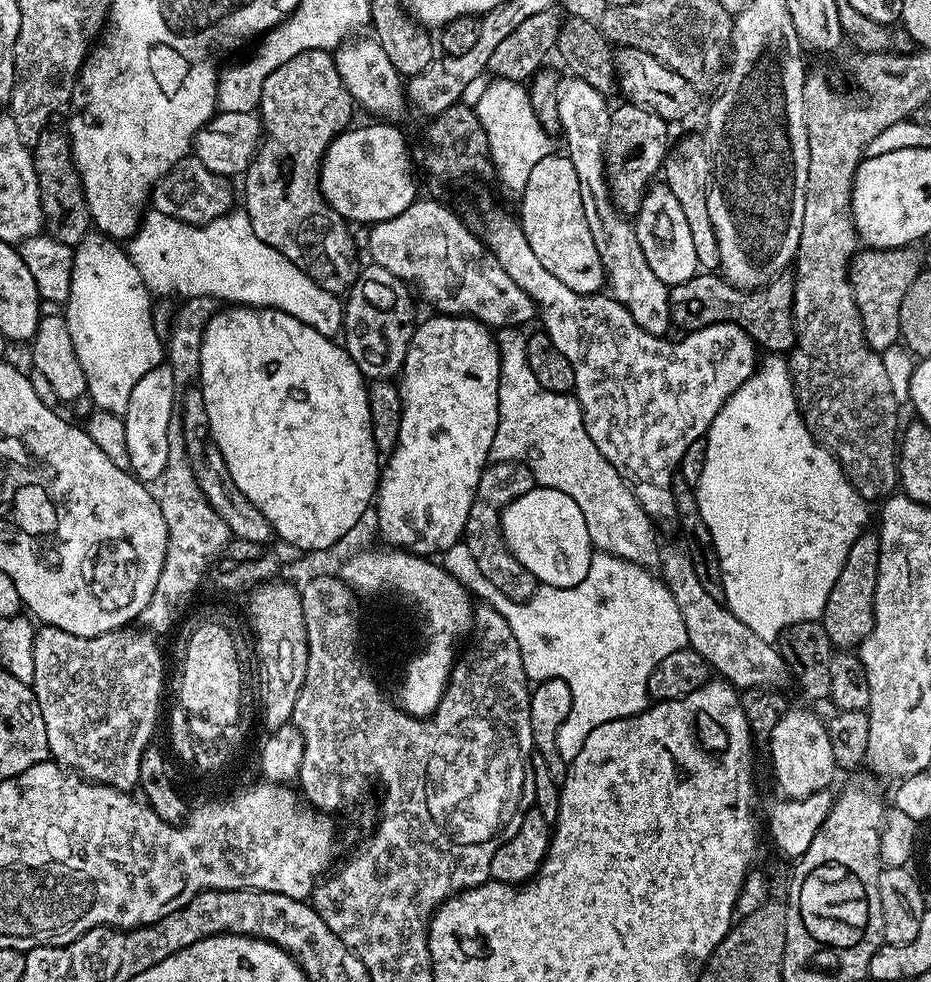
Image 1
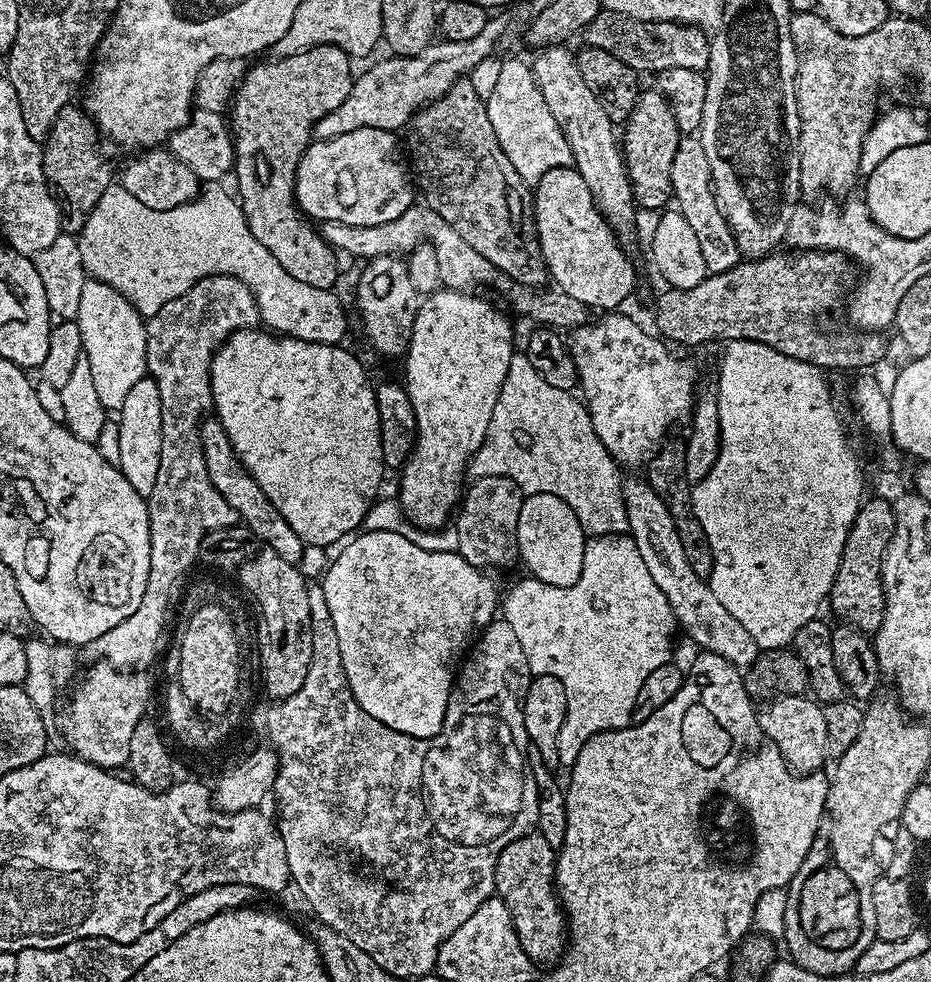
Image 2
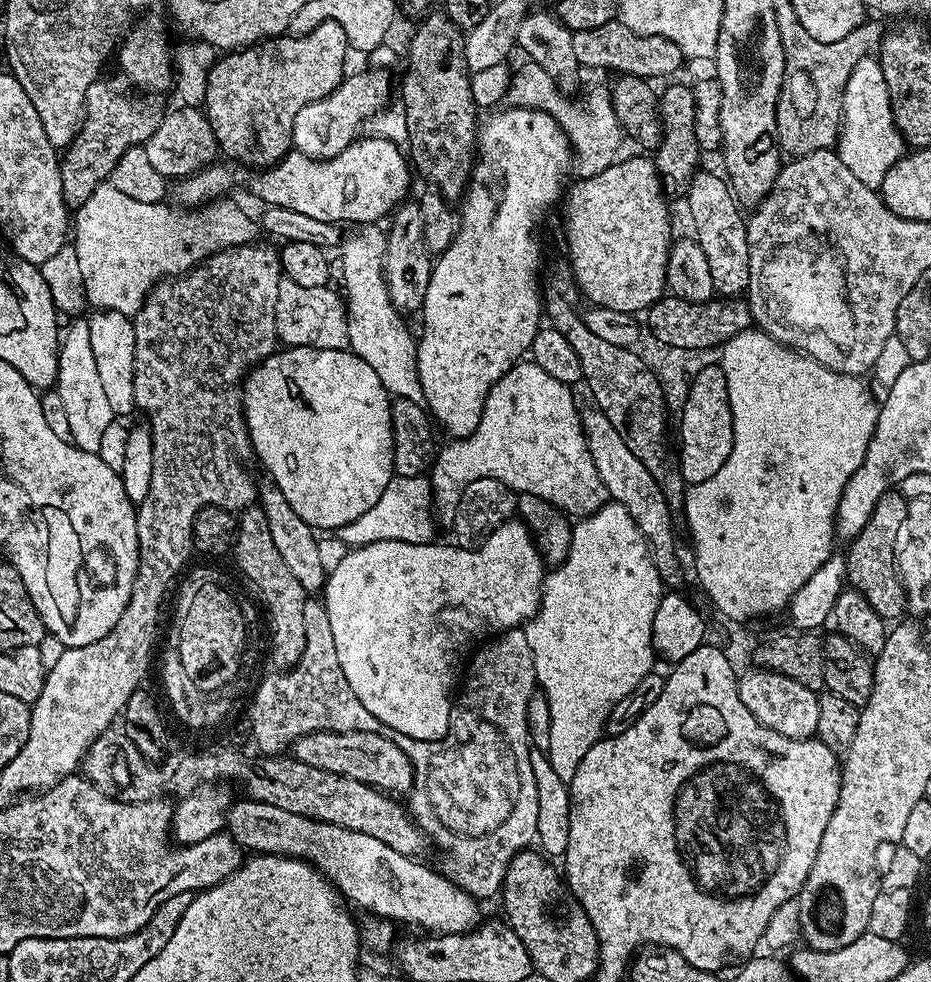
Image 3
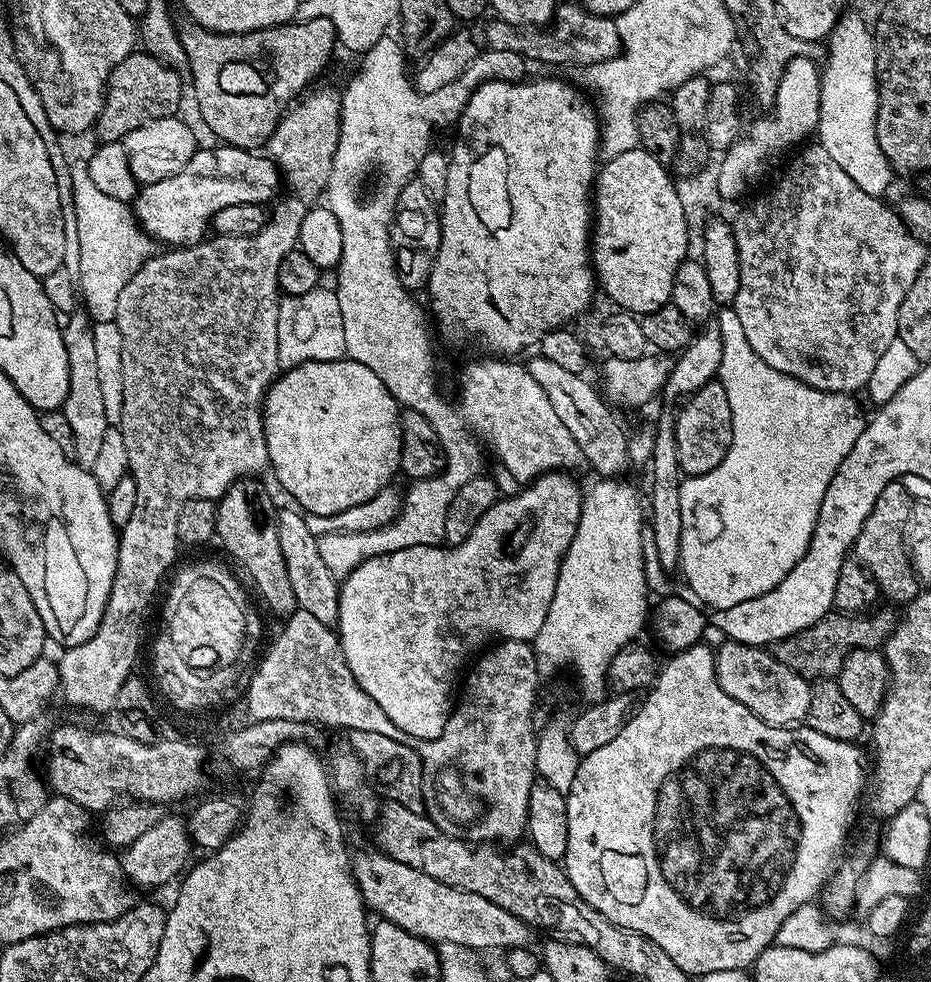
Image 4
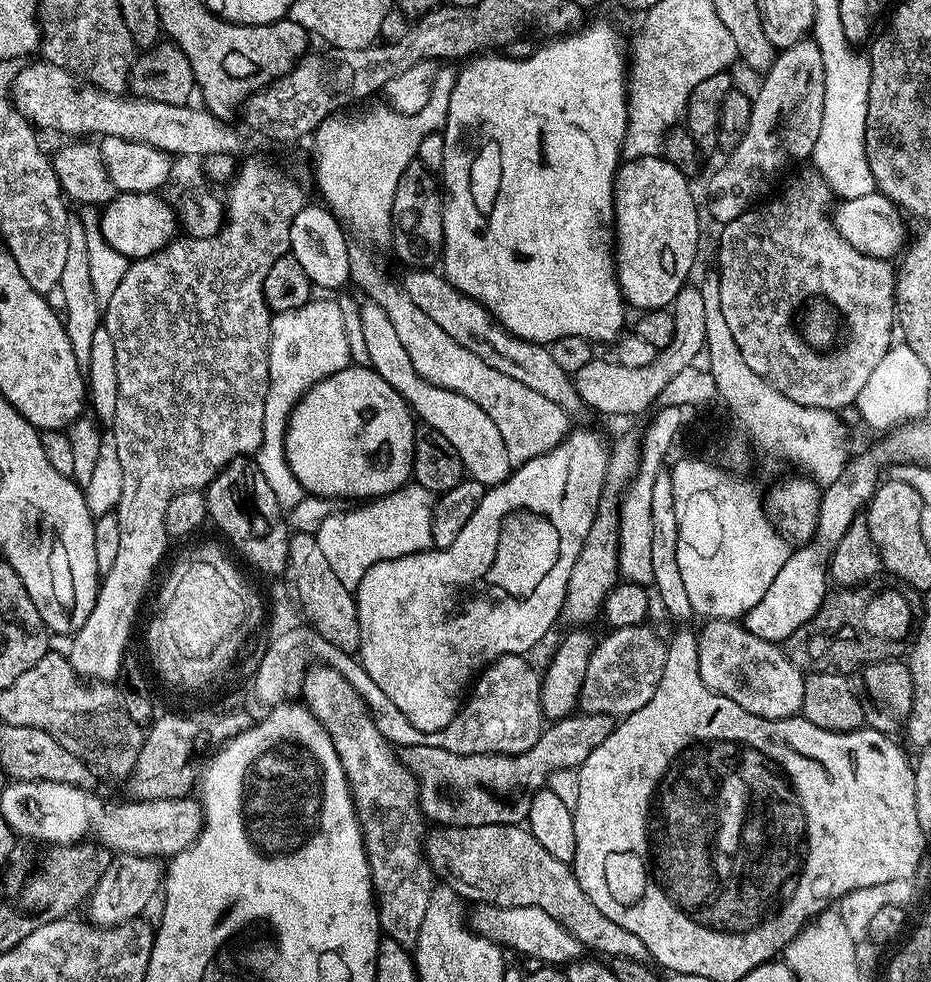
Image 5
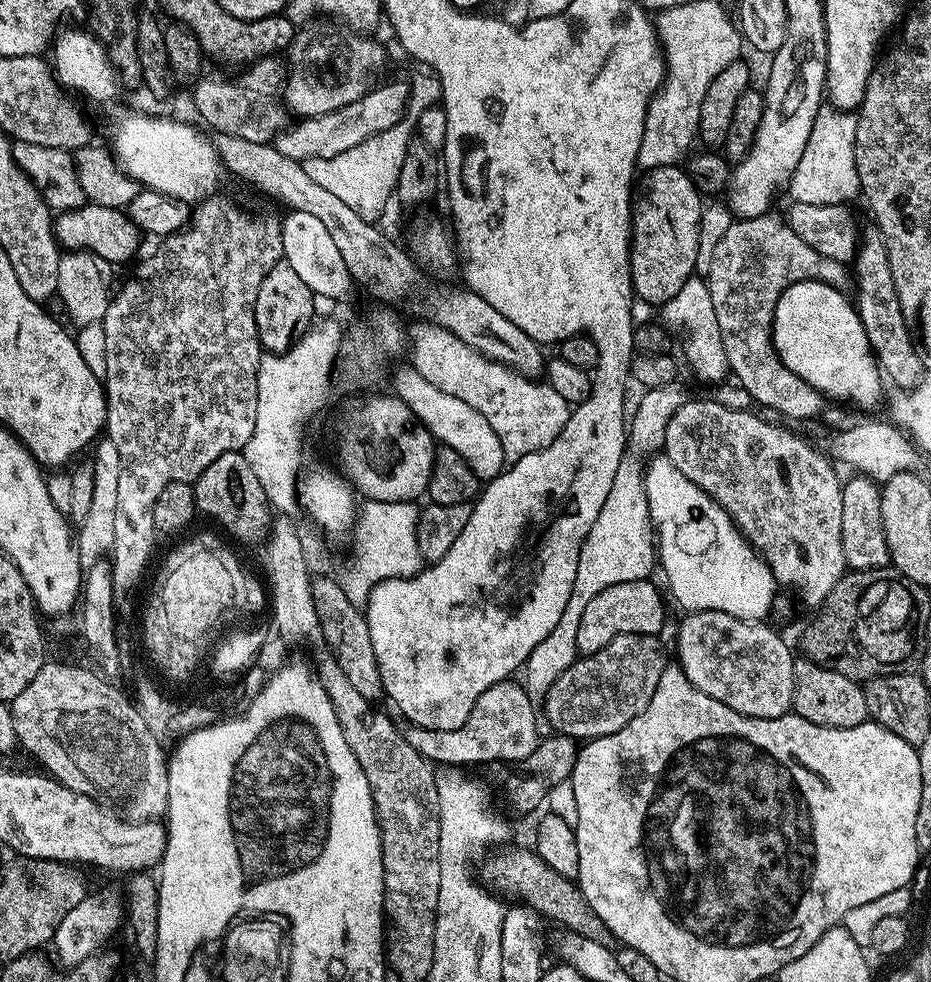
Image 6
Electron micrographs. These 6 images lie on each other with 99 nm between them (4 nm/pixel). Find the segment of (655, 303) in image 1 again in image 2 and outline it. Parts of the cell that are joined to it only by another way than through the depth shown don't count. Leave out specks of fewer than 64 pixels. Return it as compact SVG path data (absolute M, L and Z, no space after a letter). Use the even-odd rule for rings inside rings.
M564 46L541 48L533 55L536 57L530 60L530 67L536 77L536 85L540 88L542 98L546 98L546 106L550 106L550 114L554 114L554 118L560 123L564 140L570 142L576 172L582 174L586 186L590 186L590 194L598 210L621 237L628 236L636 228L638 205L632 199L632 184L628 181L628 166L624 163L624 153L618 143L618 132L603 110L601 100L596 97L594 91L590 90L590 86L586 86L585 79L582 78L576 65L576 57L572 52L568 53L568 50Z

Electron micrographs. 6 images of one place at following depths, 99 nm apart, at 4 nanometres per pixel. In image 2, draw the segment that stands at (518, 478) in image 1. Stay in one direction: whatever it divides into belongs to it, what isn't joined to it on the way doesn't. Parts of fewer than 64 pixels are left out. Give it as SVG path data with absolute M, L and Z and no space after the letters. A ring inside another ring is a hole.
M478 476L465 487L454 525L458 530L457 552L470 566L497 570L517 563L518 518L525 497L522 489L505 476Z

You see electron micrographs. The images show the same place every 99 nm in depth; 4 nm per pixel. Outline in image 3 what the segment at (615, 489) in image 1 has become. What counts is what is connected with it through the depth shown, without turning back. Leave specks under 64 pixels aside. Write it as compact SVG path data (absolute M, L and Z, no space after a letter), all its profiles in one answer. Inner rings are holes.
M531 362L516 364L505 376L498 378L486 398L482 418L471 436L449 439L449 444L439 449L430 469L432 499L439 519L451 521L458 506L456 496L462 498L462 490L478 478L494 478L517 494L532 494L572 518L589 516L606 504L610 497L586 446L580 412L572 392L569 385L558 382L558 378L550 378L542 366Z

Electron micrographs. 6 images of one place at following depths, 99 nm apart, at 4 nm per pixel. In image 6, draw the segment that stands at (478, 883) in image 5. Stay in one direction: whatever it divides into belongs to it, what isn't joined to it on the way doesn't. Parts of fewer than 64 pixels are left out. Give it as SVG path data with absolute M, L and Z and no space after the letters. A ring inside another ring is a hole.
M512 848L496 860L496 884L504 892L513 892L527 907L552 920L561 920L565 929L582 934L600 944L608 944L610 933L598 918L595 907L584 901L579 887L571 879L556 873L539 856L524 848ZM521 896L521 897L520 897ZM548 915L548 916L547 916Z

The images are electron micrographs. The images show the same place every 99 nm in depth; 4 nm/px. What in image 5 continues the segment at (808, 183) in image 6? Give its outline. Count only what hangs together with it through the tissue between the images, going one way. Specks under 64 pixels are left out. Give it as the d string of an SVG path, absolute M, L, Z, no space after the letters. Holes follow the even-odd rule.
M838 22L817 23L814 39L822 50L822 66L826 74L826 94L822 106L822 130L818 130L818 142L810 157L815 171L832 189L833 197L840 200L862 198L876 191L876 179L870 174L870 162L866 162L866 102L870 90L872 65L867 55L859 56L846 38Z

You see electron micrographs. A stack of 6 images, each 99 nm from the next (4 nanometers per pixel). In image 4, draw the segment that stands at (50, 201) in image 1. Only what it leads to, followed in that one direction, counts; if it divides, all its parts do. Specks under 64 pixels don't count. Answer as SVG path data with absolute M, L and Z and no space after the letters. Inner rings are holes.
M134 50L114 70L104 90L104 105L100 117L96 119L94 132L97 132L103 143L115 144L123 141L130 130L138 130L138 126L146 126L146 122L154 122L158 118L175 116L181 110L180 99L186 92L186 84L180 81L181 73L169 68L158 58L154 58L143 50Z

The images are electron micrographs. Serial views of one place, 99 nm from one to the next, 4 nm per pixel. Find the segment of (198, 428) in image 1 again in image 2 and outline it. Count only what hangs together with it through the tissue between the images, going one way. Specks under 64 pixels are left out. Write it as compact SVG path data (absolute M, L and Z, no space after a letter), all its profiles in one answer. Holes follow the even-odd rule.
M205 418L200 421L200 437L202 438L202 450L206 458L206 470L210 474L210 480L214 482L214 488L230 506L234 506L237 517L242 521L243 527L251 532L253 537L261 545L273 548L286 562L299 565L305 550L305 542L290 530L290 522L278 514L278 506L266 498L262 486L258 486L256 479L241 466L239 458L236 457L234 446L226 434L226 430L215 418Z

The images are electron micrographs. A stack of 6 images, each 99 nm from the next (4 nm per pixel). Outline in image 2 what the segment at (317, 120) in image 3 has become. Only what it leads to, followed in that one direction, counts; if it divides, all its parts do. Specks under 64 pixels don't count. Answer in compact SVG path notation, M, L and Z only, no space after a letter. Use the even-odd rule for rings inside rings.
M496 14L489 17L481 33L469 41L436 40L420 54L394 54L372 65L353 79L346 101L313 125L313 135L317 139L328 140L362 128L401 131L417 109L440 98L456 80L469 75L470 70L478 67L491 54L507 26L508 20L504 14Z

